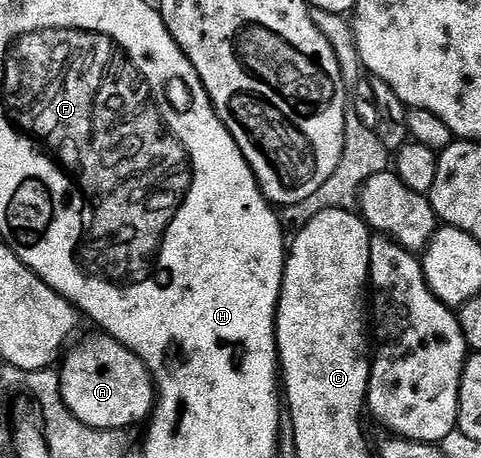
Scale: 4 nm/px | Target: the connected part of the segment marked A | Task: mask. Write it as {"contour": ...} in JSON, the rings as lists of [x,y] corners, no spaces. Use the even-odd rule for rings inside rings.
{"contour":[[[97,336],[81,342],[59,366],[61,395],[67,408],[83,424],[96,430],[125,430],[136,422],[144,423],[155,405],[153,377],[145,362],[114,338]]]}

